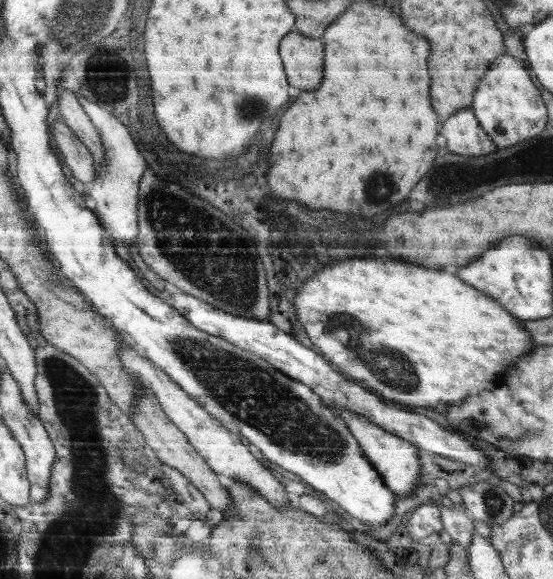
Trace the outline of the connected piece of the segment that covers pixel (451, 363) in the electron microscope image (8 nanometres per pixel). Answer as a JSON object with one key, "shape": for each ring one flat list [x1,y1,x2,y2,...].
{"shape":[[351,259,351,261,343,261,321,269,317,275,313,275,297,293,295,299,295,307,297,307,297,315,301,325,305,327,308,338,313,344,319,347,321,354,333,365,335,369,352,381,362,384,366,389,372,388,372,392,384,399,386,402,407,403,407,405,419,405,419,407,435,407,439,403,457,403,459,399,471,397,471,395,479,395,485,391,493,391,503,373,525,353,529,353,533,349,531,343,532,337,527,333,526,327,522,324,522,320,516,318,509,310,503,309,497,301,493,301,491,297,479,293,477,289,471,285,461,283,455,275,443,273,443,271,435,271,435,269,425,269,425,267,417,267,417,265,403,265,403,263,393,263,393,261,379,261,379,259]]}

